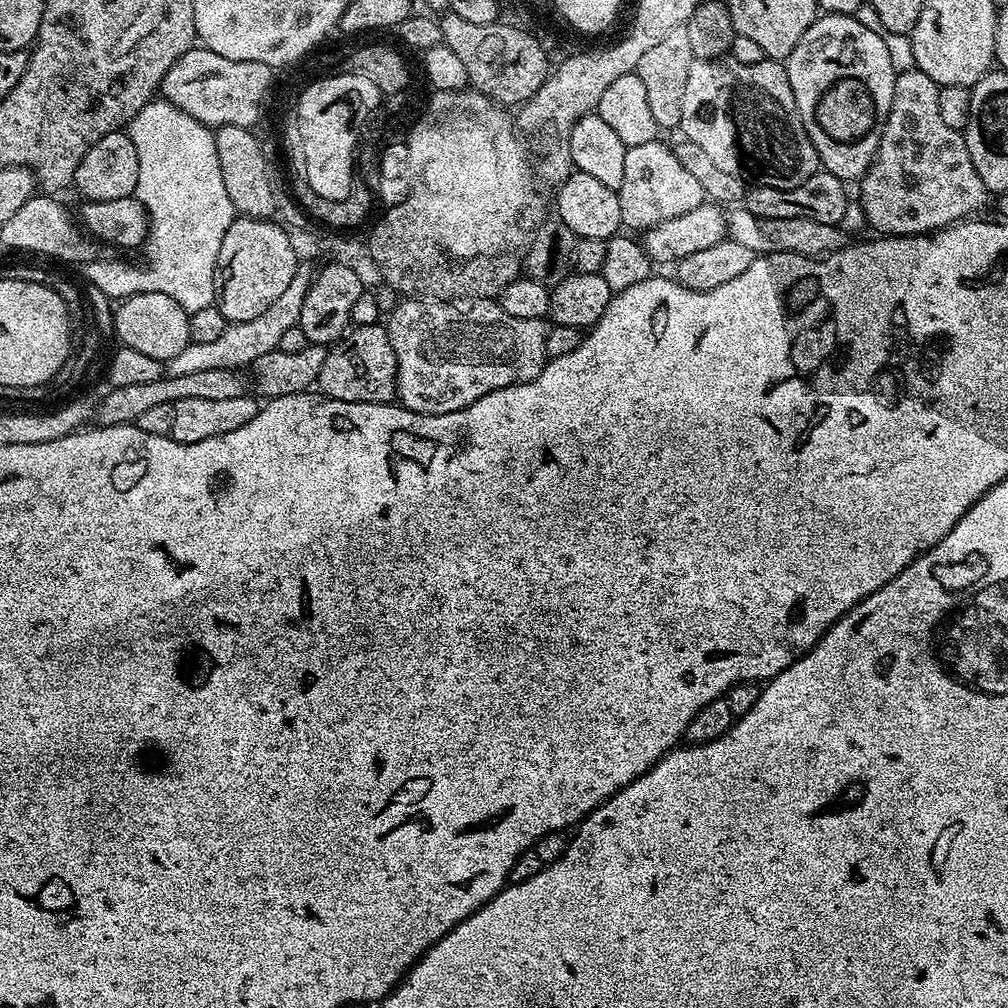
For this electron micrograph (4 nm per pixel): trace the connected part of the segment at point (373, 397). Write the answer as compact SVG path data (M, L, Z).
M383 323L357 324L328 348L316 379L323 395L342 402L386 404L396 395L396 359Z

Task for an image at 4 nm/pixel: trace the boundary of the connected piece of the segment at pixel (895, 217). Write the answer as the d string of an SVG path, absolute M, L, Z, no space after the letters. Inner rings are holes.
M917 67L897 75L890 114L876 157L858 184L860 208L869 226L876 231L873 233L881 237L931 234L979 213L976 211L983 206L984 199L989 199L990 193L970 158L970 150L966 150L963 132L946 126L942 113L938 111L940 90L941 85Z

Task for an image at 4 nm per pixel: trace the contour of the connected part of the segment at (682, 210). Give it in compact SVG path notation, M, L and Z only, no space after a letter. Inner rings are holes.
M655 139L624 150L626 166L622 166L622 186L618 195L620 222L625 229L653 228L662 222L670 222L672 218L690 214L705 203L702 185L686 171L682 162L678 162L675 151L660 143L659 139Z

